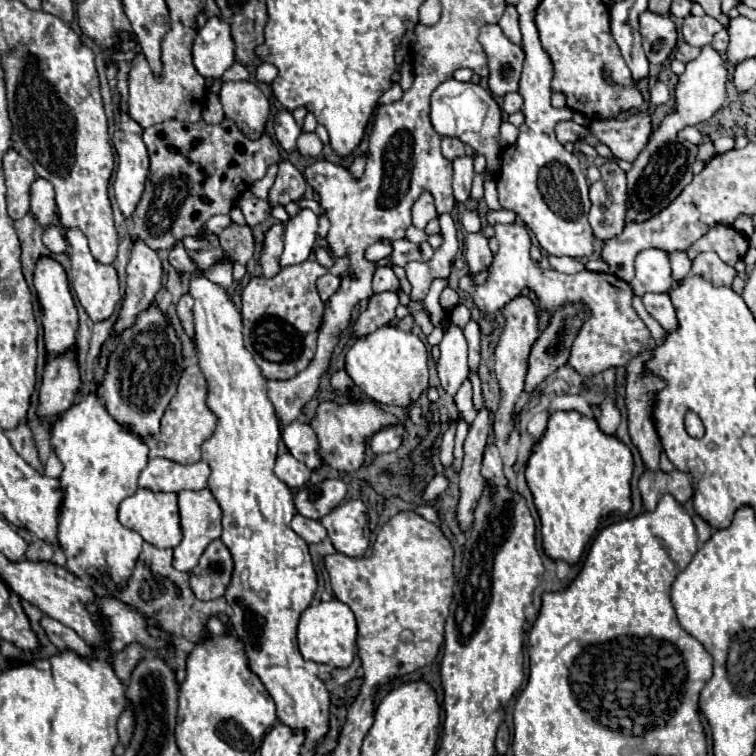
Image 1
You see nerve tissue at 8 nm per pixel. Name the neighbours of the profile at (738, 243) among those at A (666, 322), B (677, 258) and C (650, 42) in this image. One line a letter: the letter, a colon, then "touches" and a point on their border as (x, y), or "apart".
A: apart
B: touches (687, 255)
C: apart

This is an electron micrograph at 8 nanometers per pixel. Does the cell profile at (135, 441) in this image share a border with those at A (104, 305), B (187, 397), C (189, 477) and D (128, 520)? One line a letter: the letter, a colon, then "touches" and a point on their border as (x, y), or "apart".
A: apart
B: touches (147, 447)
C: touches (141, 472)
D: touches (123, 524)

